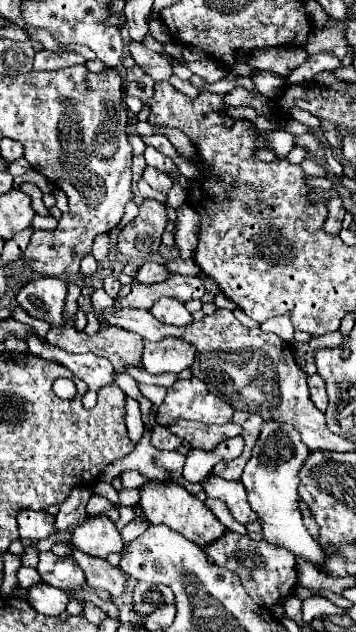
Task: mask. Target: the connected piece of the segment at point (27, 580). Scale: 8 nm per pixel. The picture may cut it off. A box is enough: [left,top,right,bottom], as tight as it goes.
[18,566,44,588]

